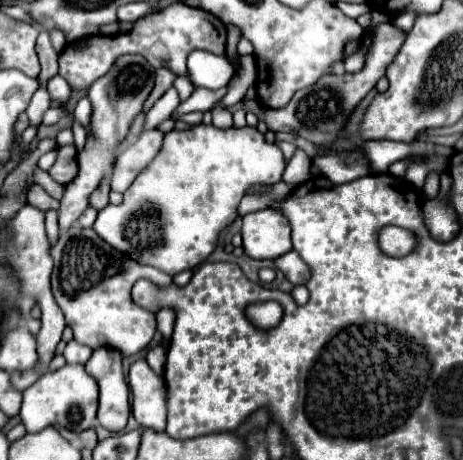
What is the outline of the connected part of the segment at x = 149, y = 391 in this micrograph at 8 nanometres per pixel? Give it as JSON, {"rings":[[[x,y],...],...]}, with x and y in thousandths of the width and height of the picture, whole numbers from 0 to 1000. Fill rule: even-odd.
{"rings":[[[294,783],[281,796],[276,835],[285,848],[285,900],[298,922],[315,922],[333,935],[359,926],[359,843],[354,822],[341,817],[315,783]]]}

